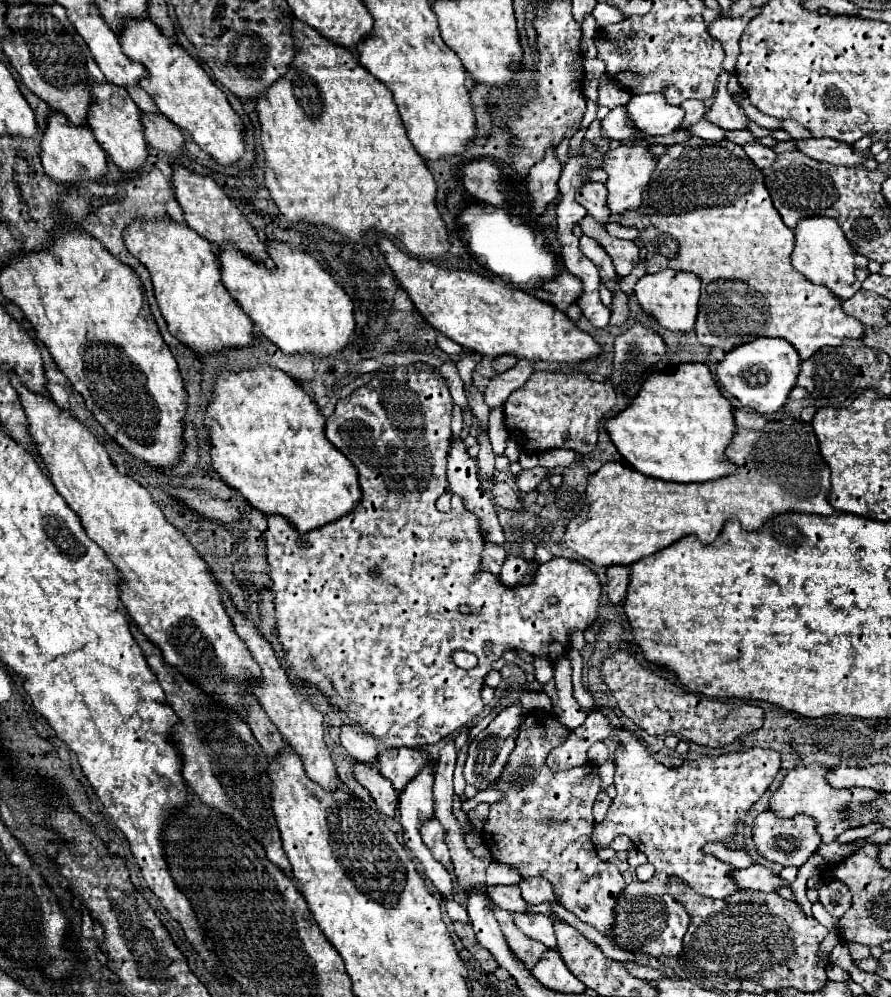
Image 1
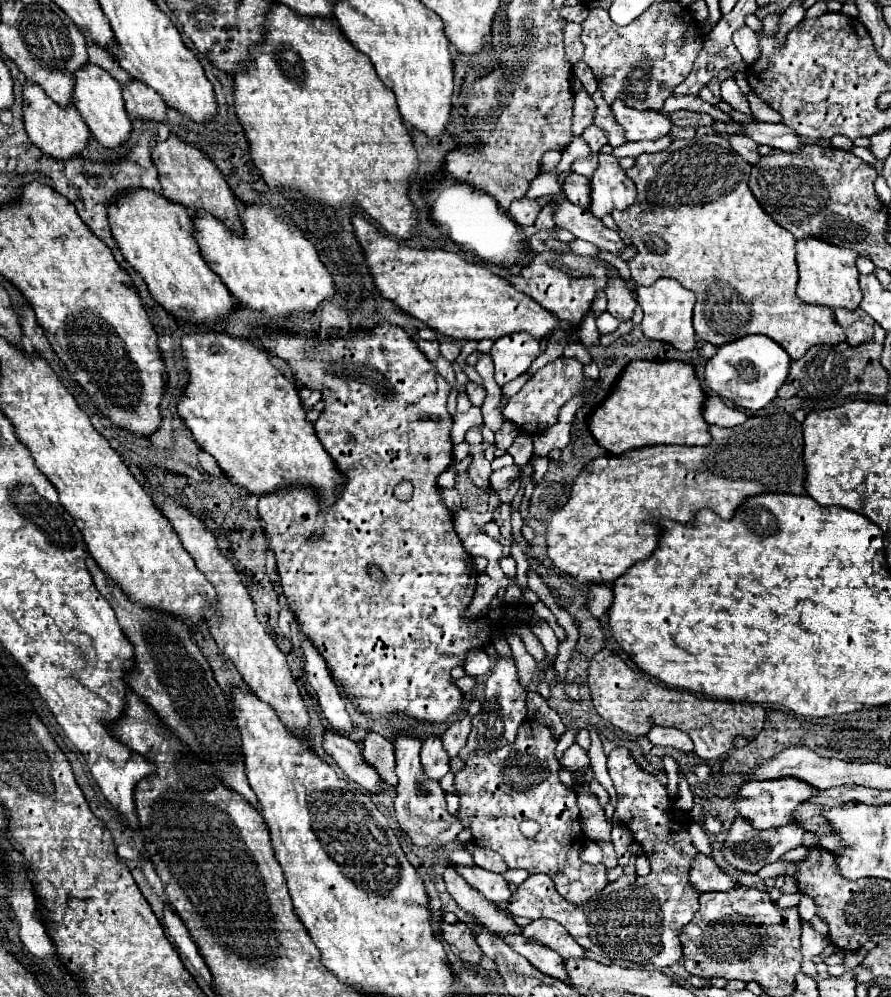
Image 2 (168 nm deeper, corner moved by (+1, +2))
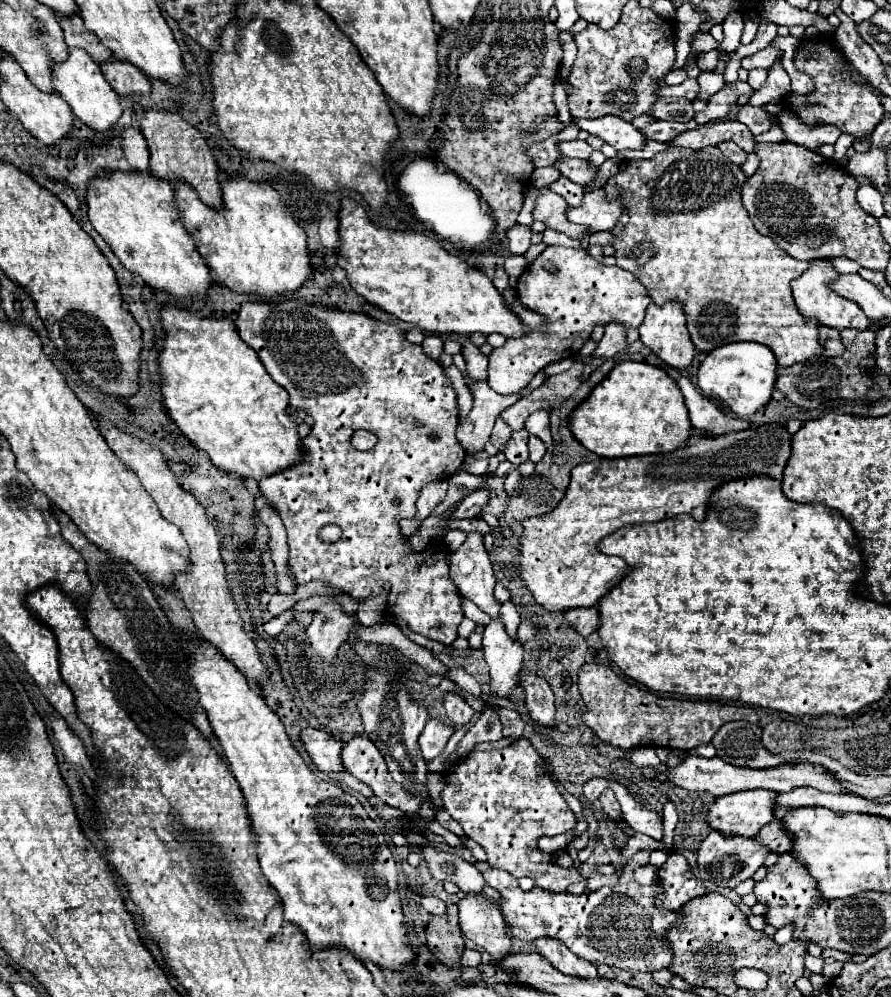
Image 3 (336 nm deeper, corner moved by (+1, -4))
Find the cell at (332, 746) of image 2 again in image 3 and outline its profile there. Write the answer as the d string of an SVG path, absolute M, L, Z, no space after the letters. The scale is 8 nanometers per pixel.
M307 727L301 731L299 735L305 751L309 753L313 765L331 775L331 773L343 773L343 767L341 767L341 747L343 743L337 741L333 735L321 731L321 729L313 729L313 727Z

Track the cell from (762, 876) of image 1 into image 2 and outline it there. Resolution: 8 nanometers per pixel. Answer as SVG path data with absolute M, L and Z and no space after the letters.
M697 855L697 861L693 863L691 869L691 881L693 887L699 891L729 891L739 887L721 867L717 867L717 863L707 857L707 855Z

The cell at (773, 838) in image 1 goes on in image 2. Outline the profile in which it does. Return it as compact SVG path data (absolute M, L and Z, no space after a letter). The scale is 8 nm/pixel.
M737 817L733 827L729 829L729 835L727 835L727 841L725 841L725 859L741 869L741 871L749 871L749 873L755 873L759 871L763 865L767 863L775 863L777 859L781 859L787 851L799 847L803 843L803 837L805 837L805 829L797 823L789 823L789 825L783 825L783 827L769 827L769 829L755 829L751 825L751 821L743 819L743 817Z

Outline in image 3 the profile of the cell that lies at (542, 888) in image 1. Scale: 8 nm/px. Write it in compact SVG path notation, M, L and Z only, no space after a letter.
M489 869L483 873L487 885L501 895L501 915L511 929L511 937L523 941L535 941L539 937L551 937L567 945L571 953L593 963L605 963L625 971L657 971L669 965L673 957L669 945L663 939L665 927L677 923L677 911L657 911L653 907L653 895L657 885L641 887L639 883L627 883L623 887L601 887L583 895L549 893L541 887L521 891L518 880L507 871Z

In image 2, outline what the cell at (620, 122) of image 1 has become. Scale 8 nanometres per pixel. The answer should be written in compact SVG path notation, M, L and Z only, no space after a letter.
M589 125L585 131L583 131L583 139L589 143L591 151L593 153L599 153L599 149L603 145L607 145L607 133L603 129L599 129L597 125Z

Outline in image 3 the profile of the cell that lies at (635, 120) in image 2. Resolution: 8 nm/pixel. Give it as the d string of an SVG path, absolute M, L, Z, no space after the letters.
M603 115L599 119L575 119L575 125L589 135L603 139L607 145L621 149L643 149L645 137L631 123L617 119L613 115Z

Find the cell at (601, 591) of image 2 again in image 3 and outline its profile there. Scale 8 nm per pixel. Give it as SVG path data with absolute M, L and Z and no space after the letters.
M581 607L581 609L573 609L573 611L567 611L565 615L565 621L583 637L587 637L589 633L593 633L597 627L599 627L599 611L597 607Z

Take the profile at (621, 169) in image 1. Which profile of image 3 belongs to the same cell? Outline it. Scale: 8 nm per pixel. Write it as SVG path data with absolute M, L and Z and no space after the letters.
M593 189L589 193L585 193L583 203L575 209L567 209L567 219L571 223L579 223L585 225L589 233L597 233L597 231L611 231L617 223L627 223L627 215L625 209L621 207L621 203L613 201L609 203L605 199L605 191L601 189Z

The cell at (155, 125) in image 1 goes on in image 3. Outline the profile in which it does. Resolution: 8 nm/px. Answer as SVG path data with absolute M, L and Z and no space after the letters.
M115 55L101 63L101 71L107 79L107 83L117 91L117 95L149 95L151 93L151 85L147 81L147 77L143 75L143 71L139 71L137 67L133 67L133 63L129 61L121 61Z

